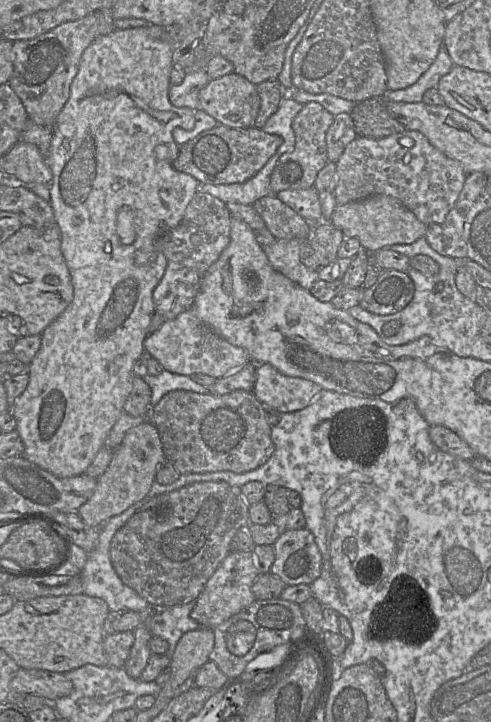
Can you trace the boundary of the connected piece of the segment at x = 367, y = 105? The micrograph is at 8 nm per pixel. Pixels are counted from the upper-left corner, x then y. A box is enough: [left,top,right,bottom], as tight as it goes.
[350,98,405,139]

